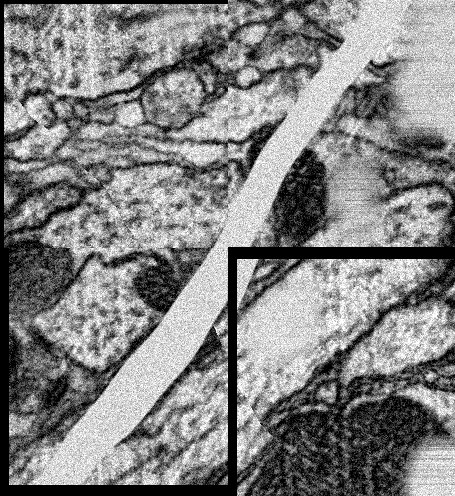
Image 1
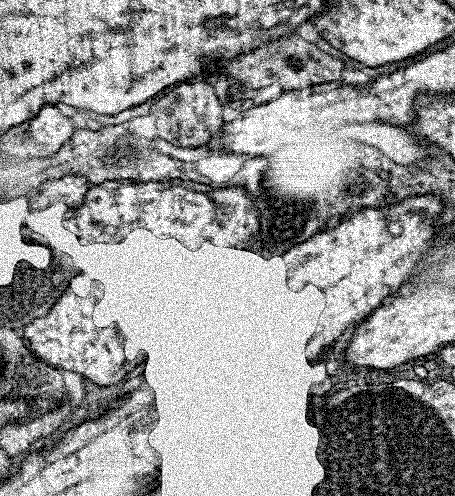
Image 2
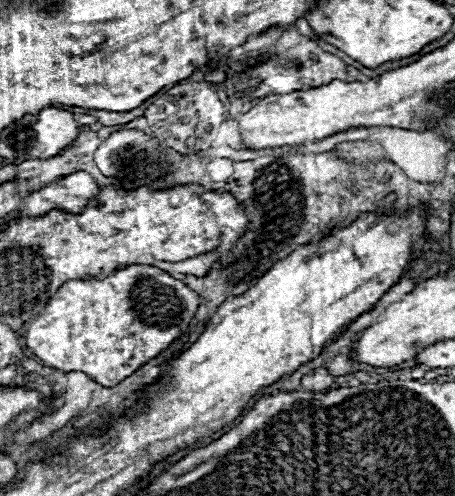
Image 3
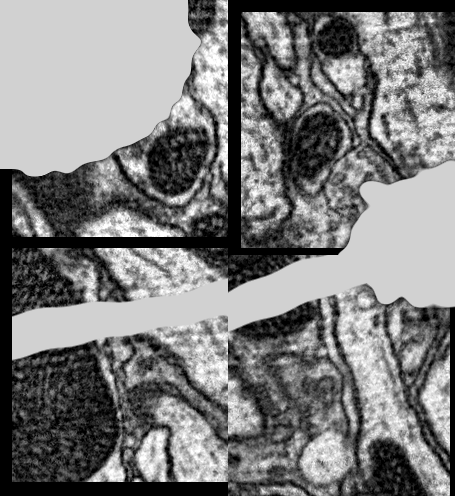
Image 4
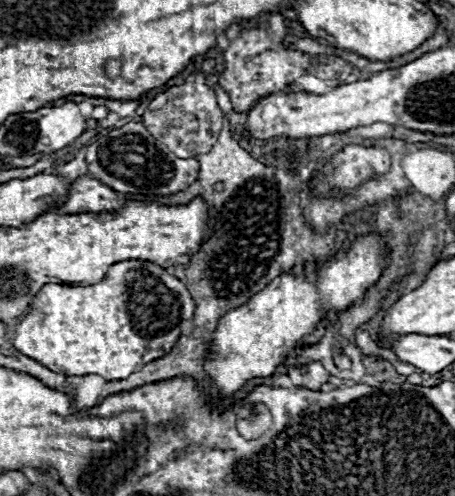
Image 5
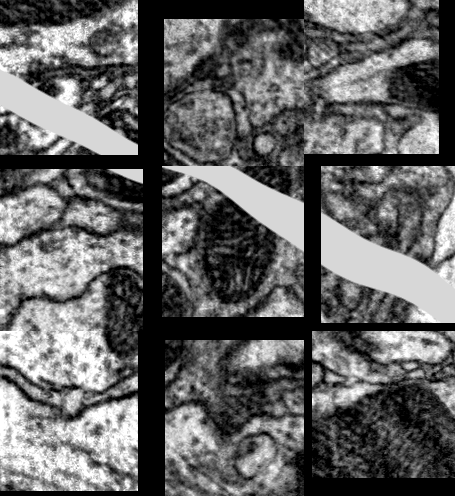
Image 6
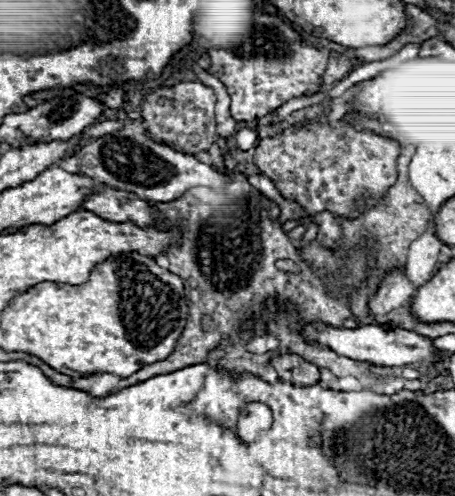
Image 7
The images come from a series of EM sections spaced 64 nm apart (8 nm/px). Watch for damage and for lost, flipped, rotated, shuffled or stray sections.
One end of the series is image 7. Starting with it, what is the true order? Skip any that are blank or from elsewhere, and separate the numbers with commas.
7, 6, 5, 4, 3, 2, 1

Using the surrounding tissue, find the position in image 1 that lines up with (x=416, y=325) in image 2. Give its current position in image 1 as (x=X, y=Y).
(x=424, y=331)

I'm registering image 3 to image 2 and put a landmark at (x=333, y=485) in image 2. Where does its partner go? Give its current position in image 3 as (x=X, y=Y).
(x=333, y=485)

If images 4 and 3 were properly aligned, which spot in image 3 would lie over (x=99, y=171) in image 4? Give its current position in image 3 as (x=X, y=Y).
(x=156, y=382)

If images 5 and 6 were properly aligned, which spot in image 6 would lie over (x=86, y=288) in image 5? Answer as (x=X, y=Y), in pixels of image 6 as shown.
(x=71, y=303)

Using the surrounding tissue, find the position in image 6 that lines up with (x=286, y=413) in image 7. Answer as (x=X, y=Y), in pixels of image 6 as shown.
(x=288, y=443)

